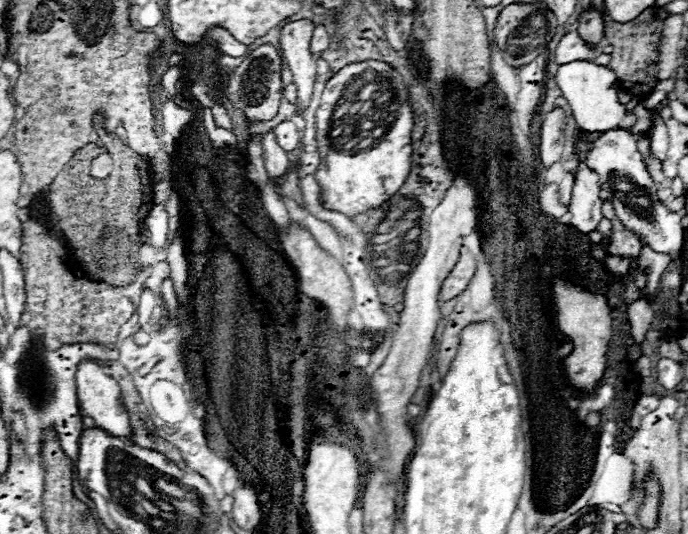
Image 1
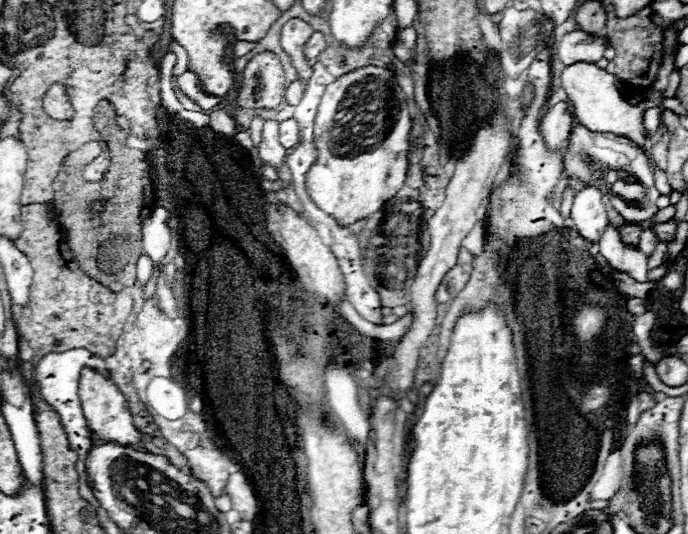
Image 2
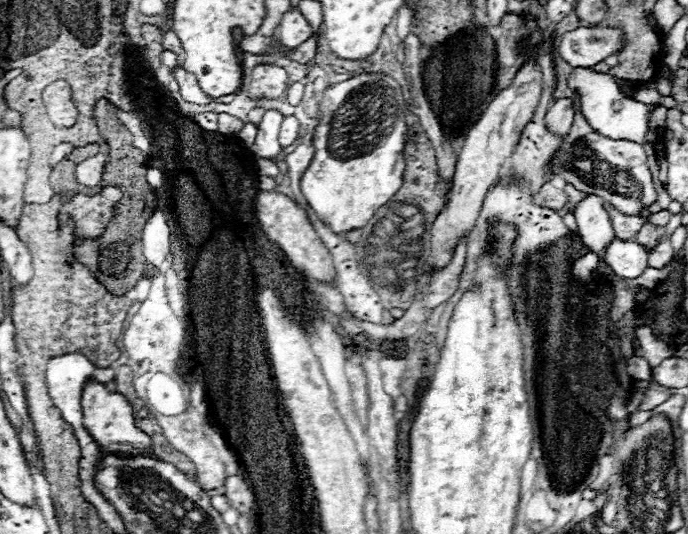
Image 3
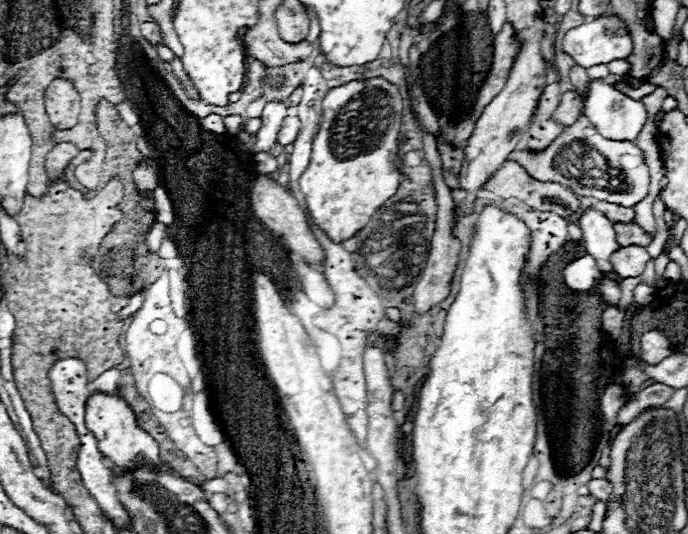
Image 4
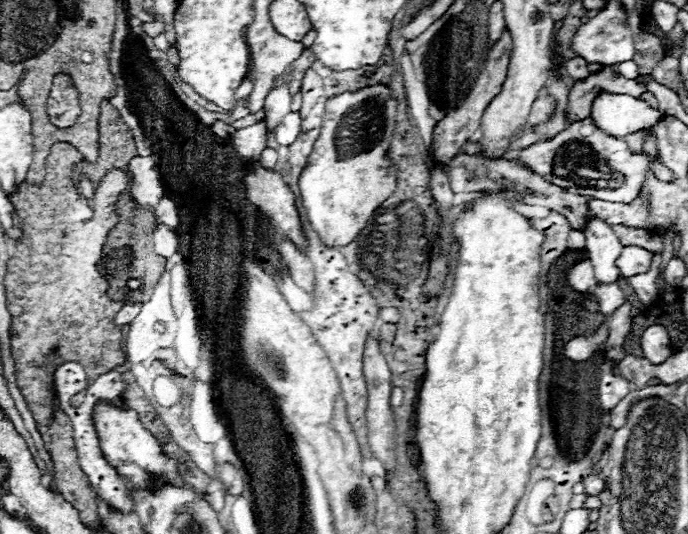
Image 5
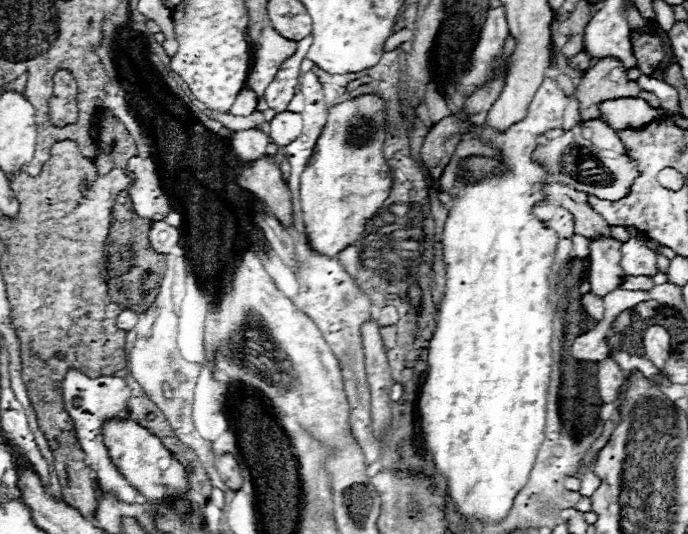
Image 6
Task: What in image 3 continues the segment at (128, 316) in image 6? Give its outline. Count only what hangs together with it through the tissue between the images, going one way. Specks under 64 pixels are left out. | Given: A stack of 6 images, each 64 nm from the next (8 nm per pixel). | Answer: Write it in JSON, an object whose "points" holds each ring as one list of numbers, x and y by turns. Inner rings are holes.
{"points":[[142,277,142,279,138,281,135,287,128,293,126,293,126,295,134,296,134,298,138,300,138,302,143,302,149,292,149,283,151,283,150,278]]}

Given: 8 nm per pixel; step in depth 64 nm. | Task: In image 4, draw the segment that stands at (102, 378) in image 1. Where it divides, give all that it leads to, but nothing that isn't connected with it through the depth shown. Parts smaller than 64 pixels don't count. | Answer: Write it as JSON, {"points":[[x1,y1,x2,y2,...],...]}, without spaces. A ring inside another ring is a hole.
{"points":[[94,392,86,404,86,426,98,440,98,450,106,454,106,458,112,462,114,472,126,472,134,470,138,466,150,464,150,466,168,466,160,460,158,444,156,440,138,426,134,410,118,396,108,396]]}

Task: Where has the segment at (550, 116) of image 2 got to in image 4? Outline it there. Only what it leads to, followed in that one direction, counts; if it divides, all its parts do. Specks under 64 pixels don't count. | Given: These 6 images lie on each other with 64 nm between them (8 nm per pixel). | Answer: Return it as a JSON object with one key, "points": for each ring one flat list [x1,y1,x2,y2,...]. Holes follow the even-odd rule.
{"points":[[566,92,562,96,562,102,560,102,560,106,558,106,558,110,554,112,552,118,558,120,564,126,570,126,578,120,582,110,584,110,584,98,578,96,576,92]]}

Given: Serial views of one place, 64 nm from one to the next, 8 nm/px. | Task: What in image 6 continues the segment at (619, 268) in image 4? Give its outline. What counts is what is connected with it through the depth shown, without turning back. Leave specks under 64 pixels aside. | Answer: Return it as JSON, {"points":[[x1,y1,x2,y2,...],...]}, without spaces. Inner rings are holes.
{"points":[[634,232,630,240,622,242,620,252,620,266,626,276,654,276,658,272,656,254,646,246,640,232]]}

